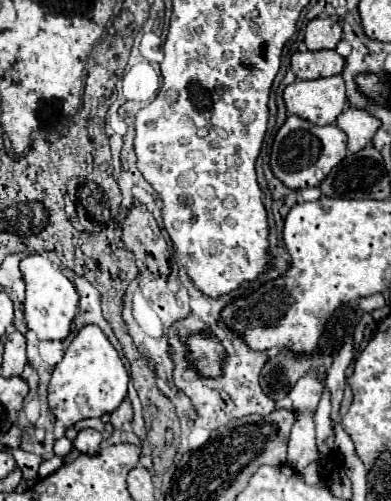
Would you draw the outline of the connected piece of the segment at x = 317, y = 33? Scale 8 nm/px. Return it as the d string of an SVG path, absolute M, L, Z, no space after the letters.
M315 18L305 28L305 46L311 52L333 50L341 38L341 24L331 18Z

